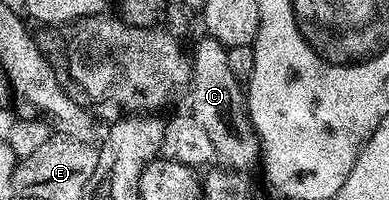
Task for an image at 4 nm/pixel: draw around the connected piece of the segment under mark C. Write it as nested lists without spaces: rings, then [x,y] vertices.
[[[202,36],[195,44],[194,50],[192,46],[189,94],[189,113],[207,130],[215,155],[219,159],[223,158],[227,167],[243,172],[249,171],[249,166],[259,161],[260,143],[250,119],[250,108],[246,104],[243,83],[236,76],[232,76],[232,67],[228,64],[228,47],[220,44],[220,40]]]

